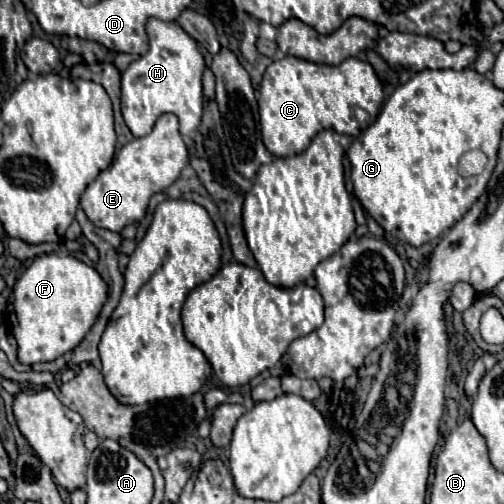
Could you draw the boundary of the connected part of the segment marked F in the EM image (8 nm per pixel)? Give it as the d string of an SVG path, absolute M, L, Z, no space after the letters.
M39 255L17 279L9 297L9 309L19 323L11 325L11 333L19 345L19 363L33 365L53 361L77 347L95 323L105 301L107 285L95 267L71 255Z

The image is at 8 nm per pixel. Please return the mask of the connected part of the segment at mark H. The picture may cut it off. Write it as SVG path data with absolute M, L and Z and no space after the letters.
M147 19L149 51L129 65L121 75L121 113L135 137L151 133L155 121L163 113L179 117L181 135L189 135L201 123L203 113L203 87L201 75L205 59L195 39L191 39L179 25L161 19Z

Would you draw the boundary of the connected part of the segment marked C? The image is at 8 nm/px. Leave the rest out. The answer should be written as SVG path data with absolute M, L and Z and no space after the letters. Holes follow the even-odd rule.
M283 57L273 61L261 81L259 89L259 121L261 137L269 153L275 157L287 157L301 153L309 147L311 139L323 129L335 129L337 133L357 137L367 125L371 125L383 105L383 87L373 67L359 57L349 57L341 65L331 67L323 63L311 63L299 57ZM355 107L369 113L365 123L359 123L353 115Z

